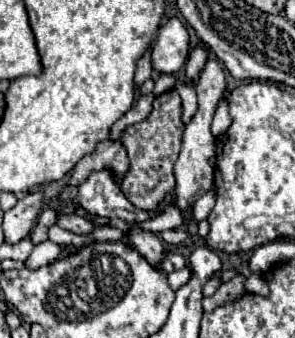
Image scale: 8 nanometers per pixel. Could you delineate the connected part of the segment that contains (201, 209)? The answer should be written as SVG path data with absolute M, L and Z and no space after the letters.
M212 188L212 190L208 190L202 198L198 198L198 200L196 200L196 204L194 204L194 208L192 208L192 210L194 210L192 220L196 220L196 222L204 220L204 218L210 214L210 210L212 210L214 202L216 202L216 190Z

